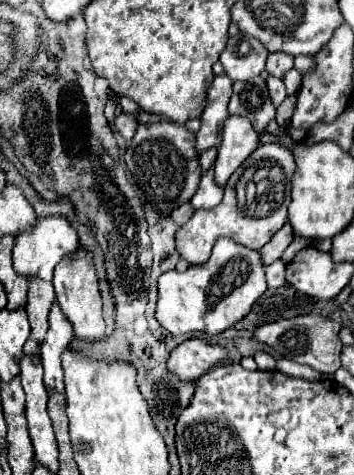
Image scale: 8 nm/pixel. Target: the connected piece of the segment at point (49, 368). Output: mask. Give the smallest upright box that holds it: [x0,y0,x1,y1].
[41,304,73,392]

